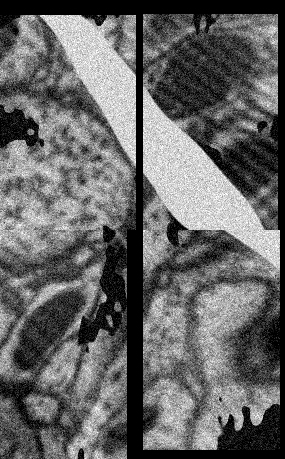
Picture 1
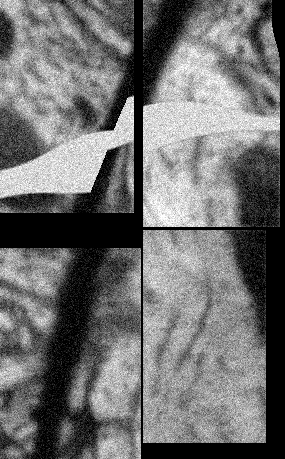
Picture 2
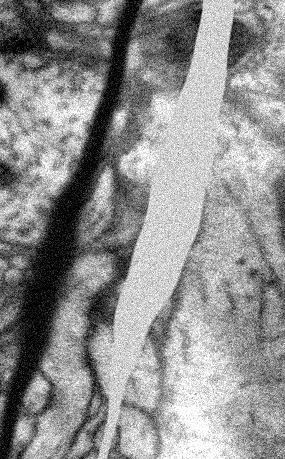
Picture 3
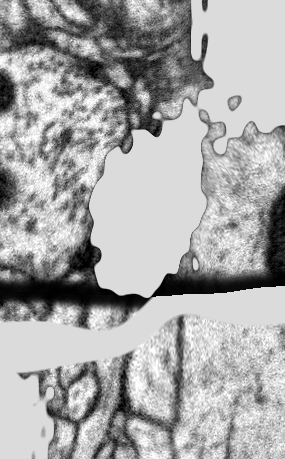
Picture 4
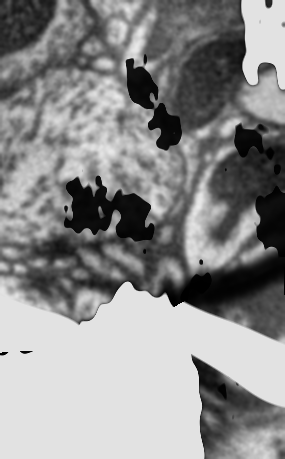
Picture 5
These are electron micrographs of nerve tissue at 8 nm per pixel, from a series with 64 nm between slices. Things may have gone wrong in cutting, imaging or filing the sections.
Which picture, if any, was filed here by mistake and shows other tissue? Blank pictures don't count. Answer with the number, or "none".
none

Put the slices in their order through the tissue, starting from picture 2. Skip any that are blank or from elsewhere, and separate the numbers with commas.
2, 4, 3, 1, 5

